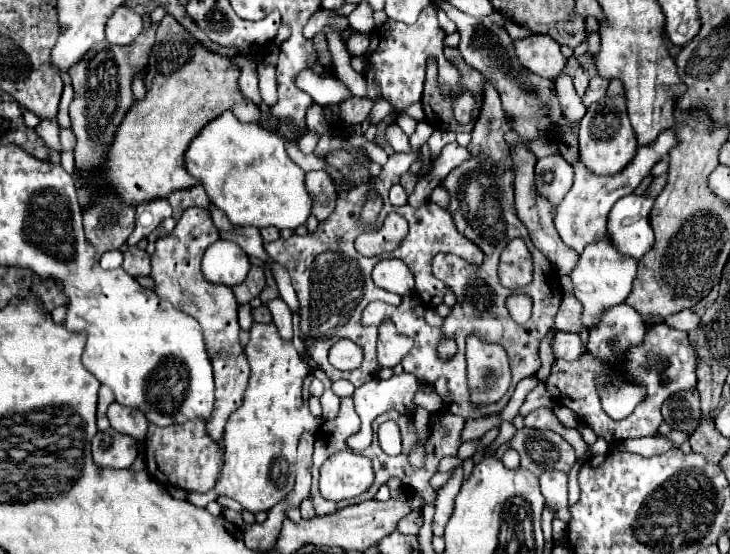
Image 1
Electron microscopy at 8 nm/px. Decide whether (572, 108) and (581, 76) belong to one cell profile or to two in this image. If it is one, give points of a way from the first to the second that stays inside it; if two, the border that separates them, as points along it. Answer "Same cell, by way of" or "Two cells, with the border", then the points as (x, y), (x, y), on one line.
Two cells, with the border (572, 78), (577, 94), (580, 97), (582, 97)

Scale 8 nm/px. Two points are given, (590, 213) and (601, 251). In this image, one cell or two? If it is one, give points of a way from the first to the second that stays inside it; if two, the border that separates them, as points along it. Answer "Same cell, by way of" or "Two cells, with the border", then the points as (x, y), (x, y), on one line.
Two cells, with the border (580, 253), (583, 253), (584, 249), (588, 245), (593, 245), (595, 242), (600, 241), (601, 238), (606, 237)

